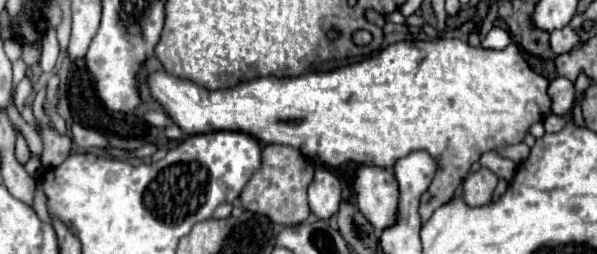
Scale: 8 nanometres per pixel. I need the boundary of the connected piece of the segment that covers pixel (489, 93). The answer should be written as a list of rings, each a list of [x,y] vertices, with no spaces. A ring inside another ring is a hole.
[[[440,38],[433,39],[429,42],[423,40],[407,40],[407,42],[395,42],[395,44],[389,44],[385,50],[381,50],[379,54],[375,56],[369,56],[365,60],[359,60],[359,62],[353,62],[353,64],[347,64],[347,66],[341,66],[341,68],[335,68],[335,70],[329,70],[329,72],[307,72],[307,74],[301,74],[301,76],[293,76],[293,78],[275,78],[275,76],[267,76],[267,78],[255,78],[255,80],[245,80],[245,82],[239,82],[237,86],[233,88],[221,88],[221,90],[207,90],[191,80],[183,80],[183,78],[175,78],[171,74],[167,74],[165,70],[157,70],[157,72],[151,72],[147,76],[147,86],[149,86],[149,92],[151,92],[151,98],[159,102],[161,110],[167,112],[173,122],[177,122],[177,126],[187,134],[205,134],[205,132],[215,132],[215,130],[239,130],[239,132],[247,132],[255,138],[259,138],[261,142],[265,144],[289,144],[293,148],[301,148],[301,152],[307,156],[307,158],[317,158],[321,160],[327,168],[331,170],[343,170],[347,166],[357,166],[357,164],[371,164],[371,166],[381,166],[381,168],[391,168],[401,156],[407,156],[415,150],[427,150],[431,156],[435,156],[439,160],[439,170],[429,186],[429,194],[439,200],[441,204],[449,202],[453,196],[455,196],[455,190],[457,186],[461,184],[461,180],[469,174],[469,168],[473,162],[479,160],[479,156],[487,150],[493,150],[493,148],[499,148],[503,144],[519,144],[525,134],[527,134],[527,128],[533,124],[533,122],[541,122],[545,116],[549,116],[549,106],[551,106],[551,98],[547,94],[547,86],[549,82],[539,76],[537,72],[533,72],[529,68],[529,64],[523,60],[521,56],[521,50],[517,44],[509,44],[505,50],[485,50],[485,48],[475,48],[470,46],[465,40],[459,40],[459,38]]]

